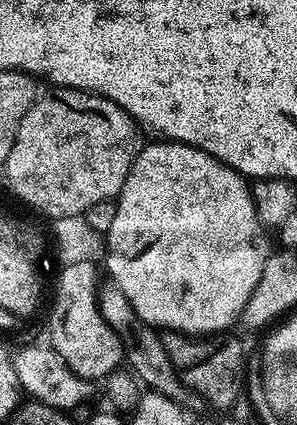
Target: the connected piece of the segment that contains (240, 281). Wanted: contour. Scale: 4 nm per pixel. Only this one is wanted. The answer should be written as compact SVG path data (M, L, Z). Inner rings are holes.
M153 142L138 151L135 162L127 174L127 178L121 187L121 193L116 198L117 209L115 219L111 222L111 230L107 234L109 240L109 253L105 256L105 264L109 267L108 279L119 286L123 294L127 294L127 302L135 306L135 314L143 318L158 330L171 332L185 332L189 336L208 336L221 334L232 324L236 325L241 319L243 306L247 306L247 298L251 298L251 290L259 286L259 274L263 274L263 266L271 254L269 240L265 237L267 228L256 217L255 202L252 201L250 181L240 176L231 166L219 162L211 154L207 154L198 148L192 148L186 144L172 142Z

